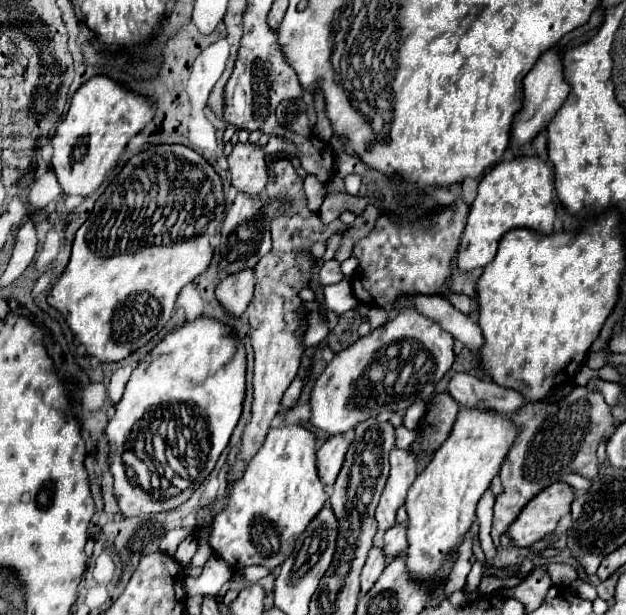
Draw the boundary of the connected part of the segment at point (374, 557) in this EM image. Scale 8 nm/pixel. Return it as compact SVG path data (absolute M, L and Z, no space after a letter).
M374 546L370 556L368 556L368 560L366 560L366 564L364 564L364 570L360 574L362 592L368 592L376 584L376 580L382 574L384 566L386 566L386 556L384 556L384 552L378 546Z

